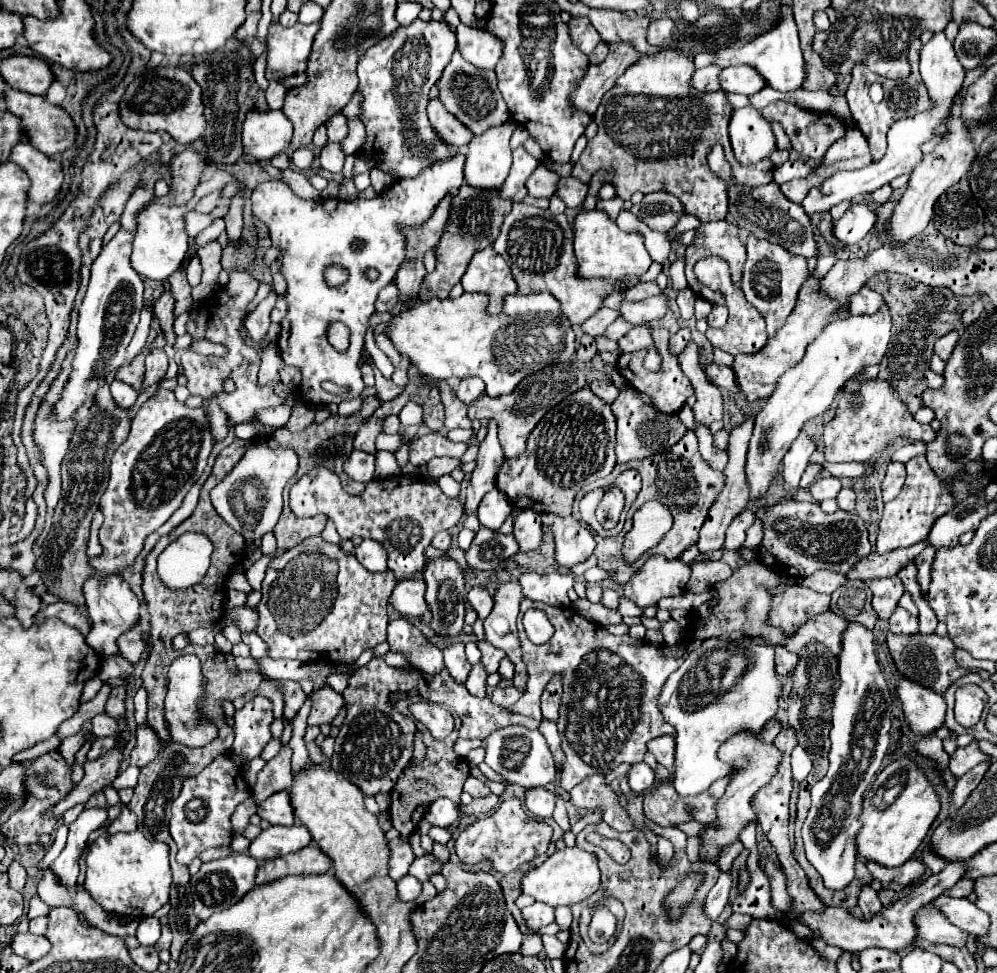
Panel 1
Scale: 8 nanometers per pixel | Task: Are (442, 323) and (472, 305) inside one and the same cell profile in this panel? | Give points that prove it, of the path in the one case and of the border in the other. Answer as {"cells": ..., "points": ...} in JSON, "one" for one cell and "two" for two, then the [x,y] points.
{"cells":"one","points":[[458,320]]}

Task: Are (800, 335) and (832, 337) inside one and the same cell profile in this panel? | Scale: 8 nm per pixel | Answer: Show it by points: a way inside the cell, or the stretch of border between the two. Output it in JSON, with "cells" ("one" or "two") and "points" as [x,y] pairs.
{"cells":"two","points":[[787,373],[787,370],[801,362],[807,351],[807,346],[810,346],[827,326],[830,326],[833,322],[843,321],[850,315]]}

